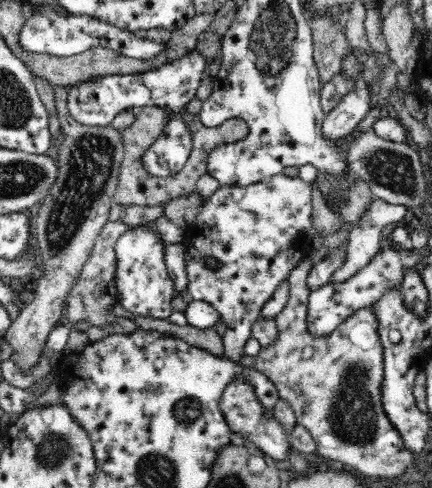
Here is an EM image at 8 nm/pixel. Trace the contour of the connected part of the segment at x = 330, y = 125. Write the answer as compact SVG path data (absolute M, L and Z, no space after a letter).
M358 82L356 88L345 94L343 99L334 107L322 123L322 133L330 140L341 140L353 133L357 124L370 110L372 100L372 86L365 82Z

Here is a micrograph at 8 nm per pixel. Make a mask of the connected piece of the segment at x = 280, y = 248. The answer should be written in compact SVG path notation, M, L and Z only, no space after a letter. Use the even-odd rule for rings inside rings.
M282 173L268 177L260 182L249 184L245 187L231 187L226 185L220 185L216 192L213 192L212 196L204 202L200 214L196 216L196 219L190 223L183 230L184 242L186 242L185 252L187 253L186 273L188 274L188 287L187 292L190 293L193 300L204 301L212 304L214 308L221 314L221 319L226 323L226 334L222 337L225 347L225 356L227 359L243 365L239 362L242 356L246 356L244 353L244 344L251 337L252 325L261 317L260 310L264 306L264 303L268 302L268 299L274 294L276 288L280 287L285 281L289 280L291 273L298 266L298 262L307 257L309 239L316 236L317 230L314 229L311 222L312 203L311 203L311 185L300 179L299 177L287 177ZM206 259L215 259L219 262L218 270L211 270L206 265Z

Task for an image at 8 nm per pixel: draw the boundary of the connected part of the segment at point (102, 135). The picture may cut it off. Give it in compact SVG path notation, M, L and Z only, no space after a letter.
M62 86L53 87L55 114L65 139L58 148L58 174L54 184L43 198L36 236L40 247L42 274L35 280L34 299L25 305L3 335L12 347L11 360L19 370L30 370L45 354L46 340L62 316L65 298L76 286L84 263L90 258L100 231L110 221L113 194L117 187L124 147L119 129L114 126L84 126L76 122L67 110L68 91Z

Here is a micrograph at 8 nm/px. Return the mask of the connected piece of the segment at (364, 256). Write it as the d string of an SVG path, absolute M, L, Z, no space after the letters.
M373 197L370 208L348 236L348 254L342 266L331 276L330 284L346 282L382 250L382 231L388 224L398 223L407 215L403 204L388 204Z

